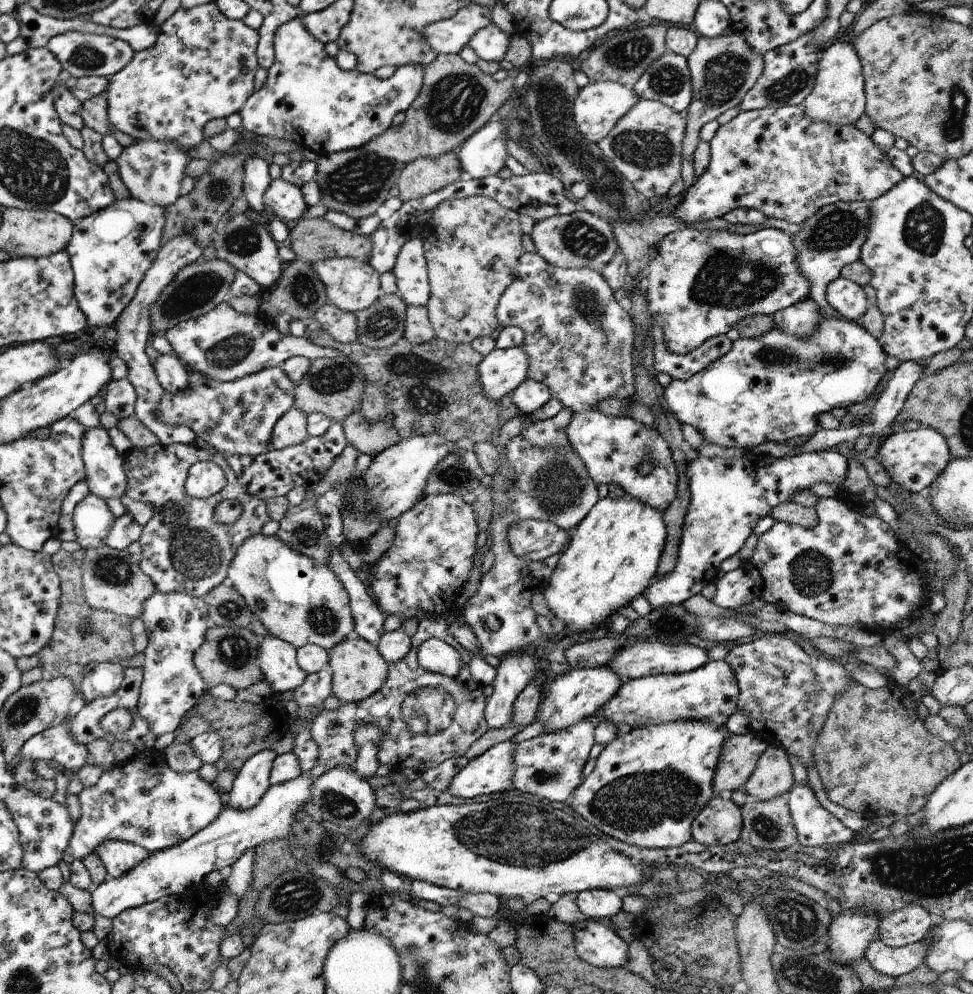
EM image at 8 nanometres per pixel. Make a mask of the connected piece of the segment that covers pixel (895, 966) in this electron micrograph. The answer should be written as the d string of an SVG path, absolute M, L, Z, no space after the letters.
M924 938L911 945L891 947L884 944L880 939L876 939L868 945L867 953L865 954L867 966L871 966L879 973L892 978L912 972L912 970L925 962L926 941L927 938Z

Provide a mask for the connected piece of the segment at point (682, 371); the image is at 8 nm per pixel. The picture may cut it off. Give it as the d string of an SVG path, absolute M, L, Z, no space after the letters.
M655 324L652 333L656 344L655 368L657 372L666 372L672 379L683 381L704 370L715 360L722 358L733 343L726 334L723 334L705 340L699 347L686 354L676 354L667 349L660 325Z

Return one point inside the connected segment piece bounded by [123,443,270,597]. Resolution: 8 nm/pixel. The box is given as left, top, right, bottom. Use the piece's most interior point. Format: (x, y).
(184, 550)

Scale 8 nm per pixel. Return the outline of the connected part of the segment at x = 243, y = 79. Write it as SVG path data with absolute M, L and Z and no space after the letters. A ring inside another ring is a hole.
M215 2L198 5L189 9L180 6L172 14L168 24L172 24L172 34L166 34L166 32L159 30L156 42L150 48L135 52L135 56L130 64L125 66L124 69L119 70L114 76L107 78L106 90L104 92L107 98L107 115L114 130L118 129L120 132L131 134L135 140L166 139L176 141L181 147L198 147L205 139L203 130L204 124L208 120L212 120L212 118L226 118L226 116L231 116L231 114L239 113L240 109L251 98L250 90L254 92L254 76L256 76L256 68L258 68L259 63L256 62L256 44L259 44L259 32L254 32L252 28L248 28L241 20L229 19ZM132 118L136 118L136 120L144 118L144 124L142 126L130 126L129 120L132 120Z

